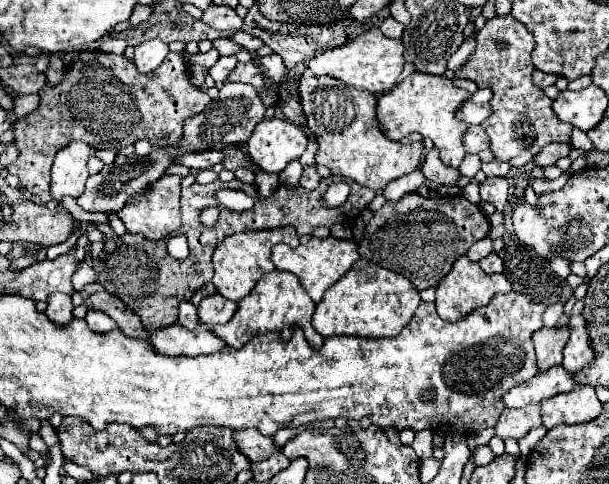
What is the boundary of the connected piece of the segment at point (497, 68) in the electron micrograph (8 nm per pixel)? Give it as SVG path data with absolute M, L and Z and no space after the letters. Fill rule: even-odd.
M497 16L489 20L481 32L477 34L477 50L469 58L469 62L457 70L459 78L469 78L477 82L477 86L493 90L493 116L483 124L483 130L491 138L491 150L495 158L505 160L507 164L519 168L535 158L535 154L551 142L571 142L571 124L565 124L557 118L551 104L553 100L545 96L541 88L537 88L531 80L533 62L533 36L525 32L519 20L513 16ZM497 42L505 42L505 48L499 48Z

